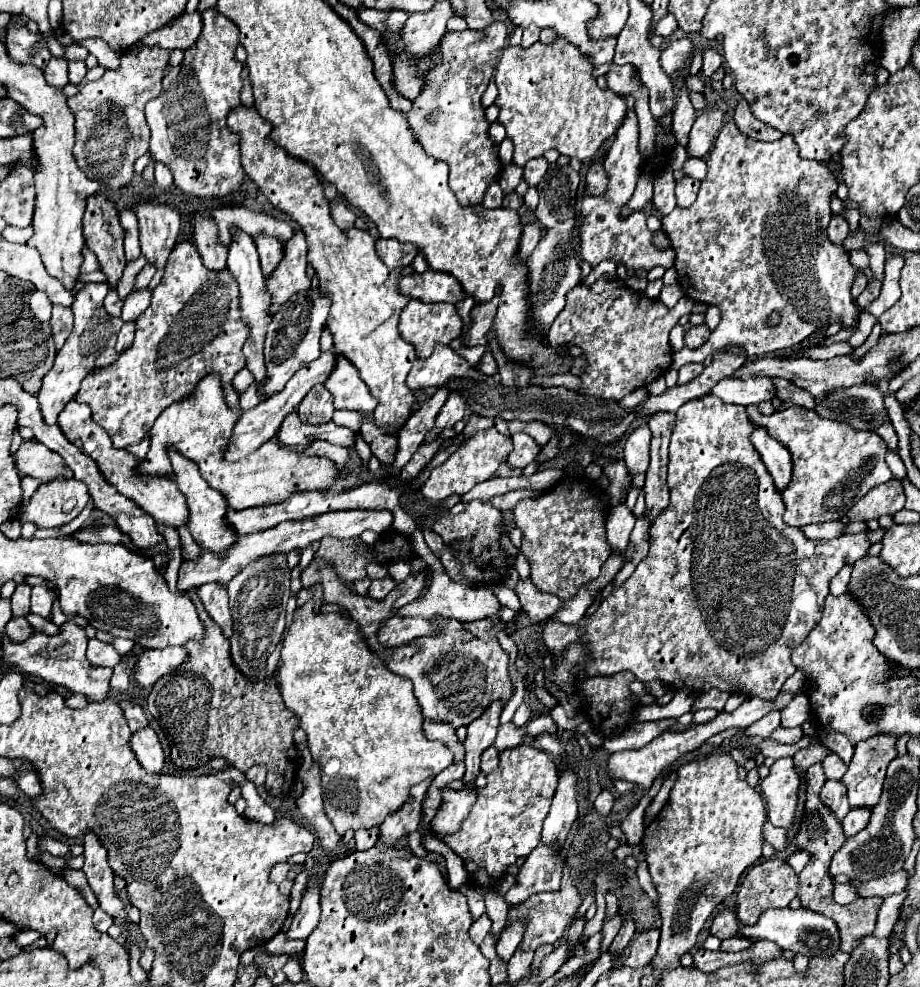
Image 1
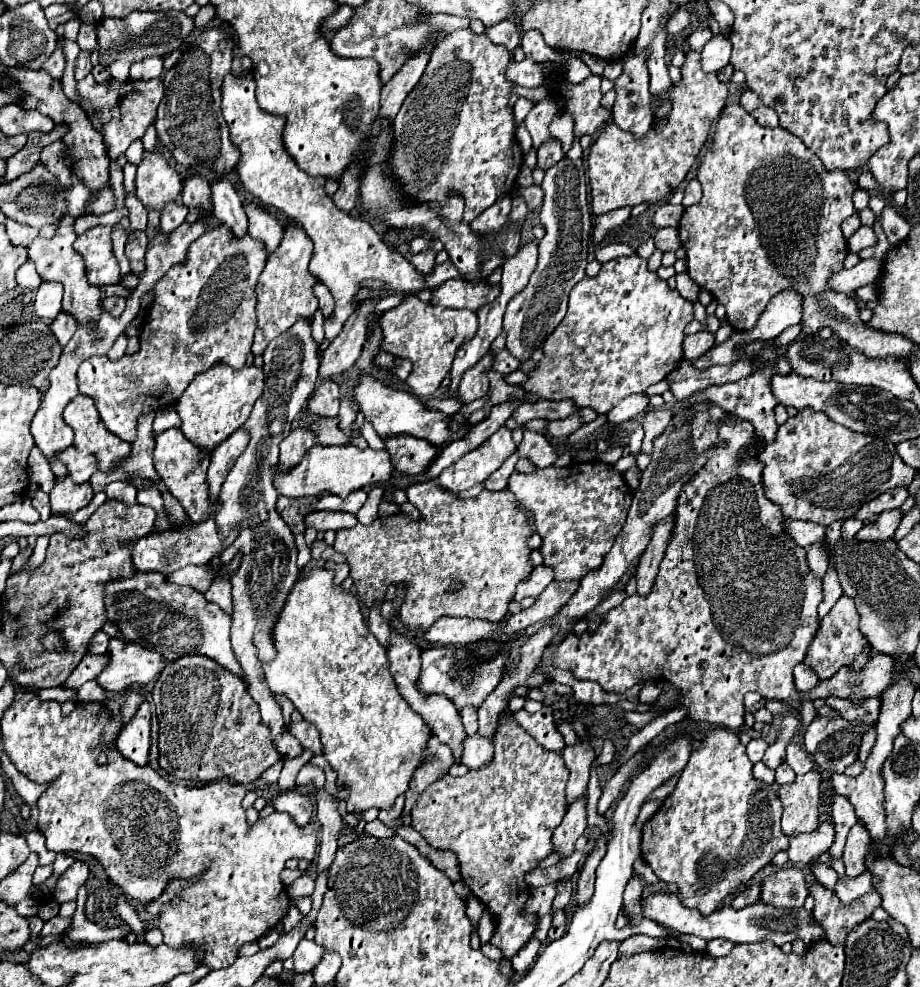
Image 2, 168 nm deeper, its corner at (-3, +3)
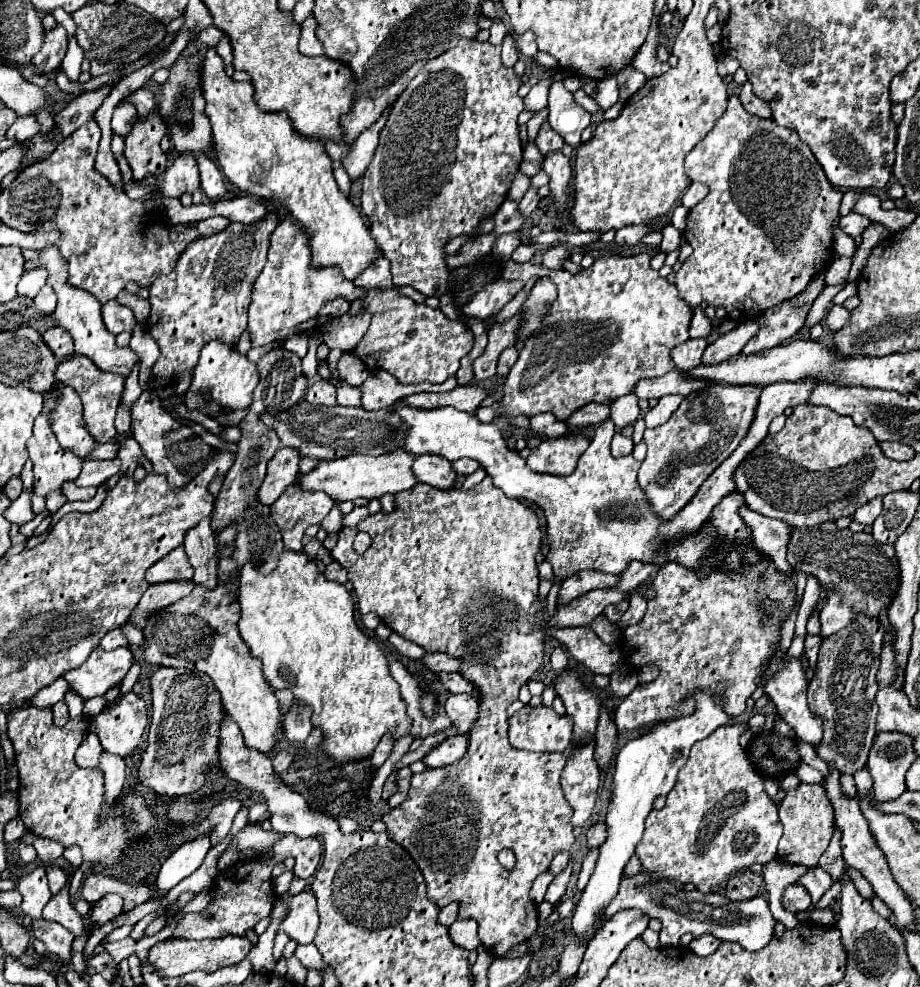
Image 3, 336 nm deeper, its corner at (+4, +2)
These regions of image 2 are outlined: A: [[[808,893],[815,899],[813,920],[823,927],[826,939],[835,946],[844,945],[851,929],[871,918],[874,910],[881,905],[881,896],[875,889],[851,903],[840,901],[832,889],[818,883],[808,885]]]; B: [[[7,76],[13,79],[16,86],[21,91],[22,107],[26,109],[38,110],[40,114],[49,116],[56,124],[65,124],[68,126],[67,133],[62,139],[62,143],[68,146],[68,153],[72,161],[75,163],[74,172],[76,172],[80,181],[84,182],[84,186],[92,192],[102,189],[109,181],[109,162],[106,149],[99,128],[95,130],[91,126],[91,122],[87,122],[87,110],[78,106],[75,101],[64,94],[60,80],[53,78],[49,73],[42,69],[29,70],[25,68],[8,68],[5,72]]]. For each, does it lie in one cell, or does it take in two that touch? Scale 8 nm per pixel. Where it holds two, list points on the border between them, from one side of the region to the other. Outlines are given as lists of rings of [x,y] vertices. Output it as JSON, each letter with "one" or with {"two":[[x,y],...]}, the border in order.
{"A":"one","B":"one"}

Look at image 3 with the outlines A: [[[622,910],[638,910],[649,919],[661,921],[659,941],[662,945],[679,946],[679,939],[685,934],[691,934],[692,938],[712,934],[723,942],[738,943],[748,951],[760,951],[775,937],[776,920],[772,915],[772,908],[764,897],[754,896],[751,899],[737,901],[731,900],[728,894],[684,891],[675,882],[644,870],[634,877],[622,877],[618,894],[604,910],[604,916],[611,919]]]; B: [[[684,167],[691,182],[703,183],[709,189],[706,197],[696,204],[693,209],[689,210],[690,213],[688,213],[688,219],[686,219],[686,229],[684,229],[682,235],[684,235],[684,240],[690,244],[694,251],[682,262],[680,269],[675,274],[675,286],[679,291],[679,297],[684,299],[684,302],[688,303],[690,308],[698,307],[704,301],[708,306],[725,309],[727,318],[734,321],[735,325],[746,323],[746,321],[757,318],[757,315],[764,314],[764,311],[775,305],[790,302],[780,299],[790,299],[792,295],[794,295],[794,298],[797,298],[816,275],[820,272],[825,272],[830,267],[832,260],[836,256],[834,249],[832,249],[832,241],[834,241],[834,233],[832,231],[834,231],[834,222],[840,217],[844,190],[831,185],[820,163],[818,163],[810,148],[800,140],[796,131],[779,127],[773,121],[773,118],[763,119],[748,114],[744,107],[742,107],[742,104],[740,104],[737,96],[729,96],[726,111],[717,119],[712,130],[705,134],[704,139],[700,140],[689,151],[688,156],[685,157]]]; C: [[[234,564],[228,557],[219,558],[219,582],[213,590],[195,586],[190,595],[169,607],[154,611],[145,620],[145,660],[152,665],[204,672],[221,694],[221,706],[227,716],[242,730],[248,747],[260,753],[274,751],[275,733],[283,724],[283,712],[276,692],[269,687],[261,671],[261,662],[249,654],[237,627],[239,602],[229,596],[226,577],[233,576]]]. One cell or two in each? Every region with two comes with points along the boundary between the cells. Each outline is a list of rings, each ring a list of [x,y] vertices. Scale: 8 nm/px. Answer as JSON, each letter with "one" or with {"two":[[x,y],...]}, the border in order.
{"A":"one","B":"one","C":"one"}

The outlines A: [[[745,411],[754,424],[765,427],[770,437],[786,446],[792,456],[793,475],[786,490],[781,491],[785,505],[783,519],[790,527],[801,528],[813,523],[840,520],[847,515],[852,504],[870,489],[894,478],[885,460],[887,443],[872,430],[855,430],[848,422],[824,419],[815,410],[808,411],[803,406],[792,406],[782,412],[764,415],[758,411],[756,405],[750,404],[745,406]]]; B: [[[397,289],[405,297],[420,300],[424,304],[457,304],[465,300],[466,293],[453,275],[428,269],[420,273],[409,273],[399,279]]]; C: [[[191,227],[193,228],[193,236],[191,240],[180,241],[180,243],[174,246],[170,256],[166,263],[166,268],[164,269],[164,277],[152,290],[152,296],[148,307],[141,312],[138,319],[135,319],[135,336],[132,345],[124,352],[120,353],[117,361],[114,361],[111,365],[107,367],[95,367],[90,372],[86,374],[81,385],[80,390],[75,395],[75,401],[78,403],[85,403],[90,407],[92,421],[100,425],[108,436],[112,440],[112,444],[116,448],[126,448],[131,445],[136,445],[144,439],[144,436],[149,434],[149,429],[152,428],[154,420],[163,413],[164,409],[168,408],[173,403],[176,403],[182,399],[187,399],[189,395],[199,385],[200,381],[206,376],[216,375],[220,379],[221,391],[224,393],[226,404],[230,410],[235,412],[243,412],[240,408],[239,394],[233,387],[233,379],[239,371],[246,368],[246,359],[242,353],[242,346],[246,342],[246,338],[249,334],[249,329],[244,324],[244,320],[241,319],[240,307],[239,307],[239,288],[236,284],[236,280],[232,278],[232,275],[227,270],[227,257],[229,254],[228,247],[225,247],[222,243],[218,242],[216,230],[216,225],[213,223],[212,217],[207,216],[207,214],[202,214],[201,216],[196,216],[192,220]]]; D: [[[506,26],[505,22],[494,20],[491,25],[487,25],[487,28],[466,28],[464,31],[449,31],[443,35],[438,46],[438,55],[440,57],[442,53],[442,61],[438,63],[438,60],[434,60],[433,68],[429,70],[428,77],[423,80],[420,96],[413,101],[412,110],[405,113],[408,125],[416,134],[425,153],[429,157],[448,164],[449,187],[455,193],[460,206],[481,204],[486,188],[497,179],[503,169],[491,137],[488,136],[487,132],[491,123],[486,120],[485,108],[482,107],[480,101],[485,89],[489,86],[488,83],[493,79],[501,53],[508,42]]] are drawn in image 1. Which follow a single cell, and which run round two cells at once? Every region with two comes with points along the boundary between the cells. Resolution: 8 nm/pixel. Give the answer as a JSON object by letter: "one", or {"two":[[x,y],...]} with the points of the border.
{"A":"one","B":"one","C":{"two":[[192,239],[191,241],[201,261],[208,268],[211,270],[226,270]]},"D":"one"}

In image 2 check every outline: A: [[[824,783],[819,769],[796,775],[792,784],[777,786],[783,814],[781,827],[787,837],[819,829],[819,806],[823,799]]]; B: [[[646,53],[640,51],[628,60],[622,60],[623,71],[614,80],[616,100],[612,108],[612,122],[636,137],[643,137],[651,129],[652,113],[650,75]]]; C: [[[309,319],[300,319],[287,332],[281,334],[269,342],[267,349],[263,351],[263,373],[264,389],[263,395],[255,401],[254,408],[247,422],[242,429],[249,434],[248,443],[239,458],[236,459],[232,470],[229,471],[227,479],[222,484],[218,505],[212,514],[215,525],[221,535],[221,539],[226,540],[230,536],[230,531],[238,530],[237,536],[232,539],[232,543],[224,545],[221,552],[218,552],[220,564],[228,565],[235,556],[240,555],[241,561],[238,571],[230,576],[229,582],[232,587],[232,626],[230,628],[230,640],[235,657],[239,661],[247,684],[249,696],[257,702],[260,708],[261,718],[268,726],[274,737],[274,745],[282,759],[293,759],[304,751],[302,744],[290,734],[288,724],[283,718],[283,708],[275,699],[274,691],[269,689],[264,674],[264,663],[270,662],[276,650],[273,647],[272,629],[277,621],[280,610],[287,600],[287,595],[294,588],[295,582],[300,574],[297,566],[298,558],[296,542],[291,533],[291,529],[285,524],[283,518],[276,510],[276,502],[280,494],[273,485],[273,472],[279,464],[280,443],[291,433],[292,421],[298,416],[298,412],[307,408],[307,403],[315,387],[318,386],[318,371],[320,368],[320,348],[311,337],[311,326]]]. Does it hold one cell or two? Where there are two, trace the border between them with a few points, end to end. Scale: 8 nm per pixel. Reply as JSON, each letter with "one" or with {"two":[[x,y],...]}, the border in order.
{"A":"one","B":"one","C":"one"}

